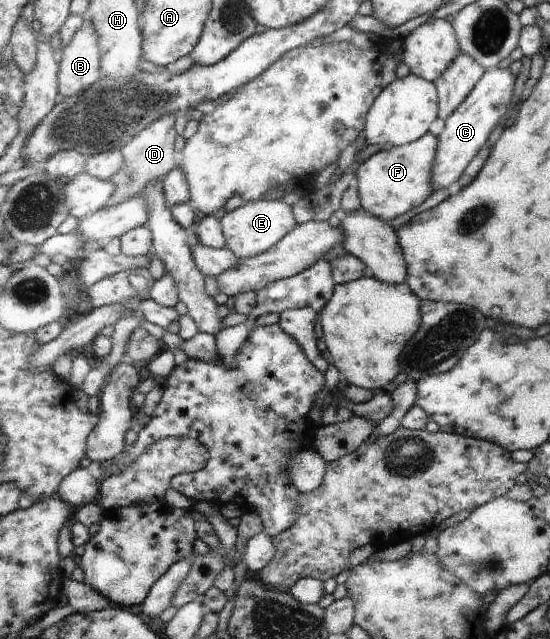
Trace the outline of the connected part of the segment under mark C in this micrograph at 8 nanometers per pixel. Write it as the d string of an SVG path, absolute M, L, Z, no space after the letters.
M492 68L487 70L484 78L473 89L472 94L449 116L443 132L438 135L440 145L437 147L436 166L433 169L433 189L445 189L453 183L458 183L469 164L480 153L481 148L488 143L491 131L497 127L499 119L505 115L511 95L513 95L515 77L509 73L509 68Z

